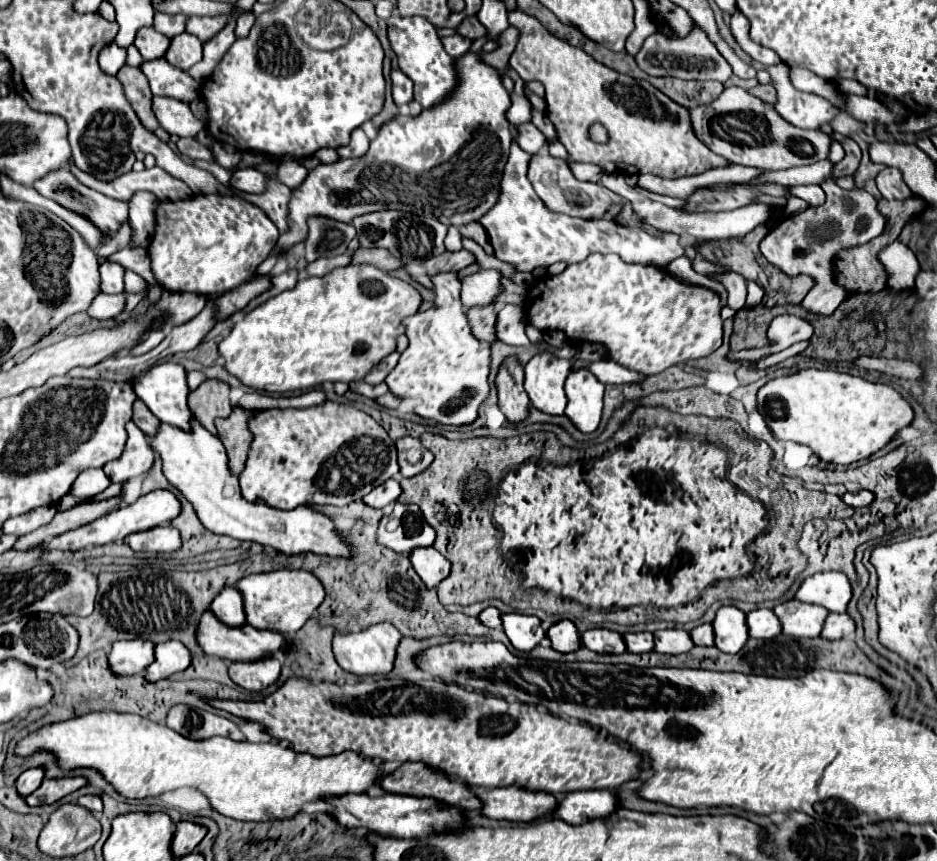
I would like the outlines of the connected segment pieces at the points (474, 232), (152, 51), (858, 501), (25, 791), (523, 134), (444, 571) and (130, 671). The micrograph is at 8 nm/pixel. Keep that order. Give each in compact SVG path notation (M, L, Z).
M469 223L469 225L461 227L459 233L461 233L463 237L473 237L473 239L475 239L487 253L493 253L493 247L491 247L489 237L487 237L487 233L485 233L485 229L483 229L481 223Z
M141 29L135 37L135 47L139 49L139 53L143 55L145 61L153 61L165 55L165 51L169 49L171 39L167 39L165 35L157 33L155 29Z
M861 489L857 493L845 493L841 499L851 507L865 507L875 499L875 495L871 491L867 491L867 489Z
M33 767L33 769L27 769L25 773L21 773L21 777L17 779L17 791L23 797L33 793L41 785L41 781L45 779L45 771L47 771L45 767Z
M523 123L523 125L519 125L517 143L519 143L521 149L525 149L527 153L535 155L535 153L539 153L539 149L545 147L547 139L545 139L545 135L543 135L533 123Z
M419 547L411 551L411 563L415 573L421 577L421 581L429 589L437 587L451 573L451 563L433 547Z
M141 639L117 641L117 643L113 643L113 647L109 651L109 669L113 669L115 675L137 675L143 669L147 669L151 663L153 663L153 643L149 643L149 641L141 641Z

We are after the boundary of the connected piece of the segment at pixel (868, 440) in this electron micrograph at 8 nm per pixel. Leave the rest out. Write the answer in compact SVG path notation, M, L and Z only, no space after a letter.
M801 369L793 375L783 375L767 381L757 391L757 411L763 415L767 427L777 439L791 439L809 445L823 461L841 465L849 465L879 451L901 427L907 427L913 421L911 405L893 387L871 383L857 375L831 369Z

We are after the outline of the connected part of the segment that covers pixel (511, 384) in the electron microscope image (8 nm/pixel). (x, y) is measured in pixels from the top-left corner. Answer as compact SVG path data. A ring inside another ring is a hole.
M515 355L505 357L505 361L499 367L499 373L495 377L497 397L499 397L499 409L503 415L511 421L523 421L529 411L529 397L523 389L523 367L519 365L519 359Z

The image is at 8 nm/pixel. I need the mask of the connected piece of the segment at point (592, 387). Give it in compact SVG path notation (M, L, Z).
M571 371L565 381L567 393L567 417L583 431L591 433L601 421L603 409L603 383L593 379L591 371Z

